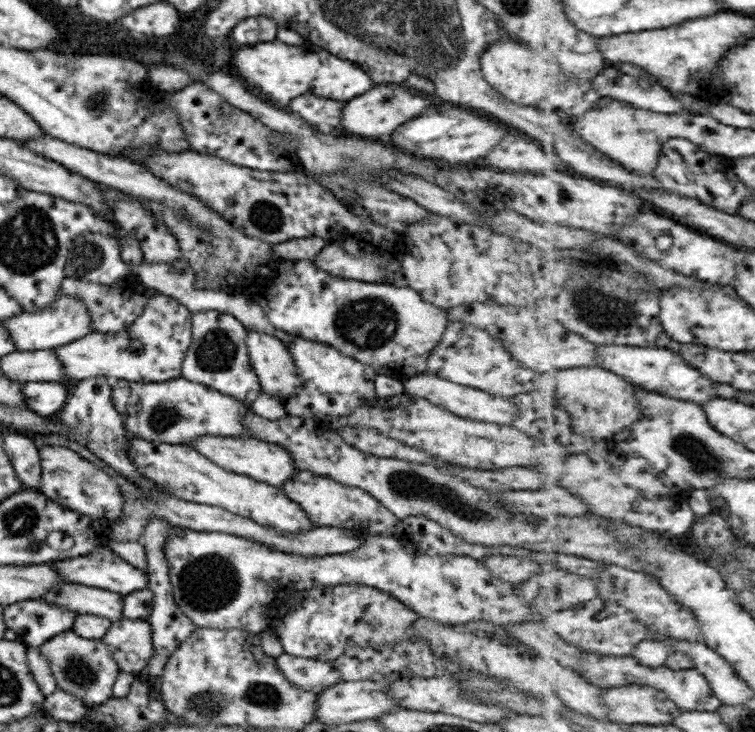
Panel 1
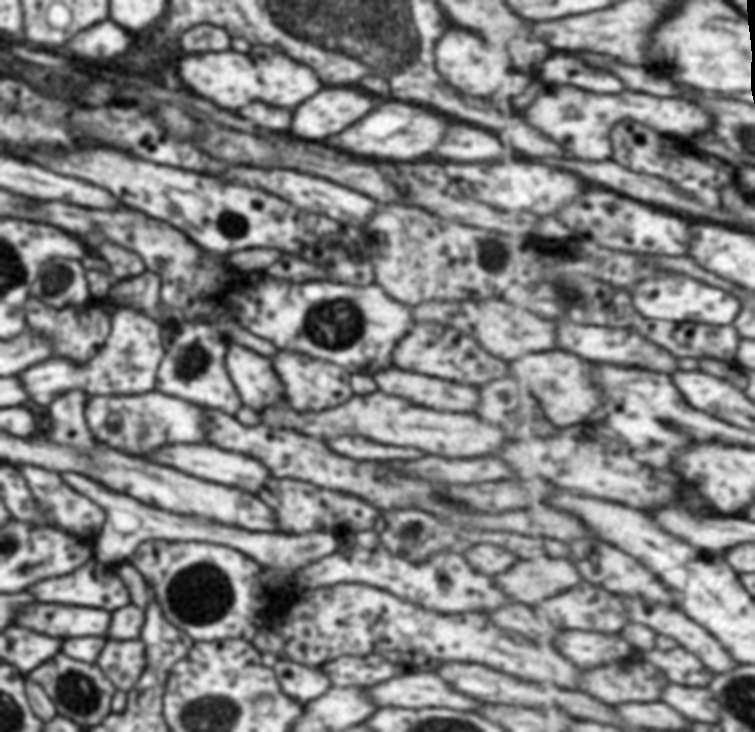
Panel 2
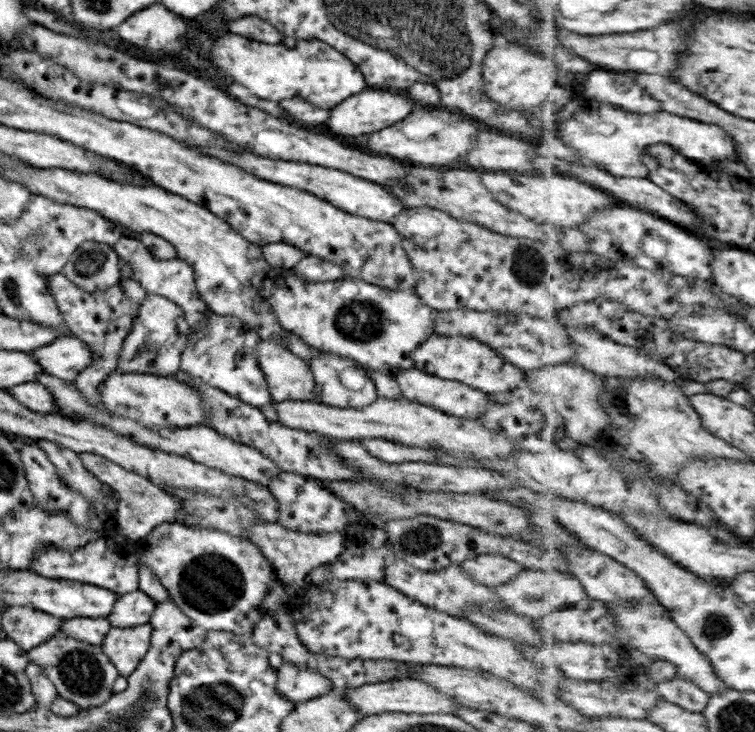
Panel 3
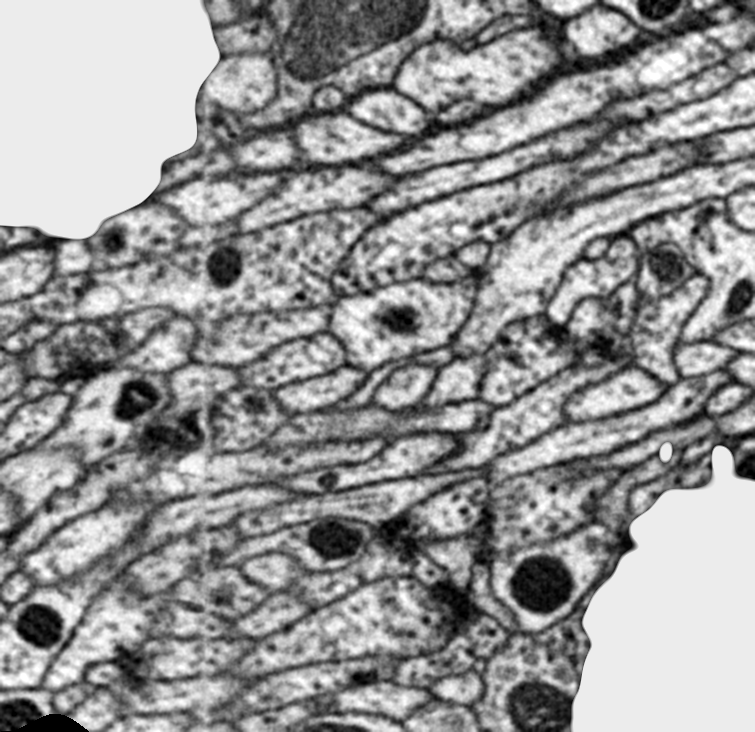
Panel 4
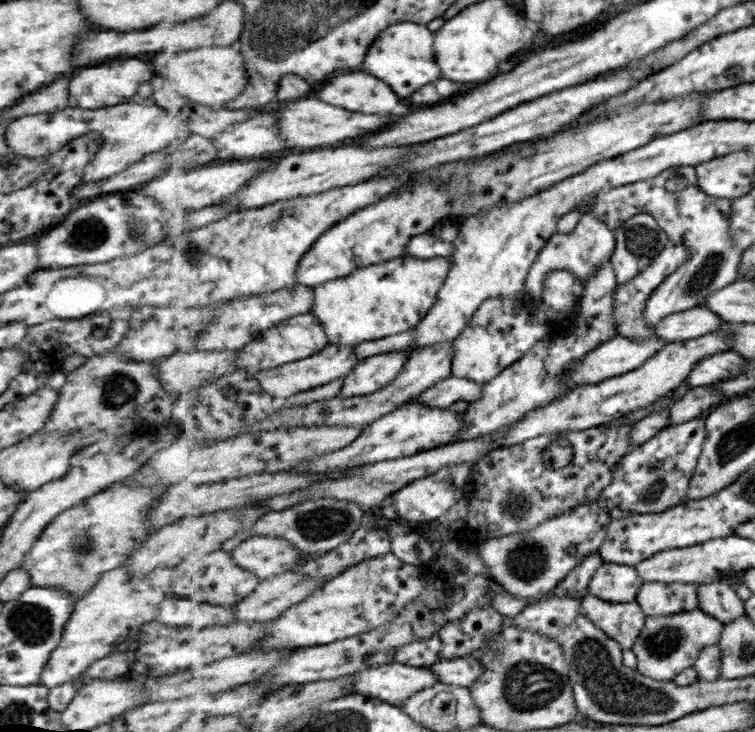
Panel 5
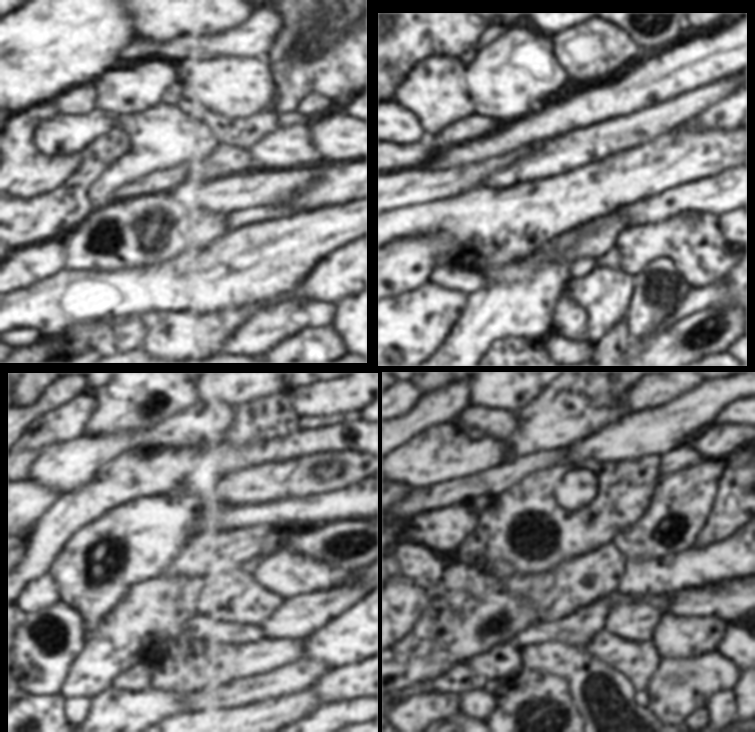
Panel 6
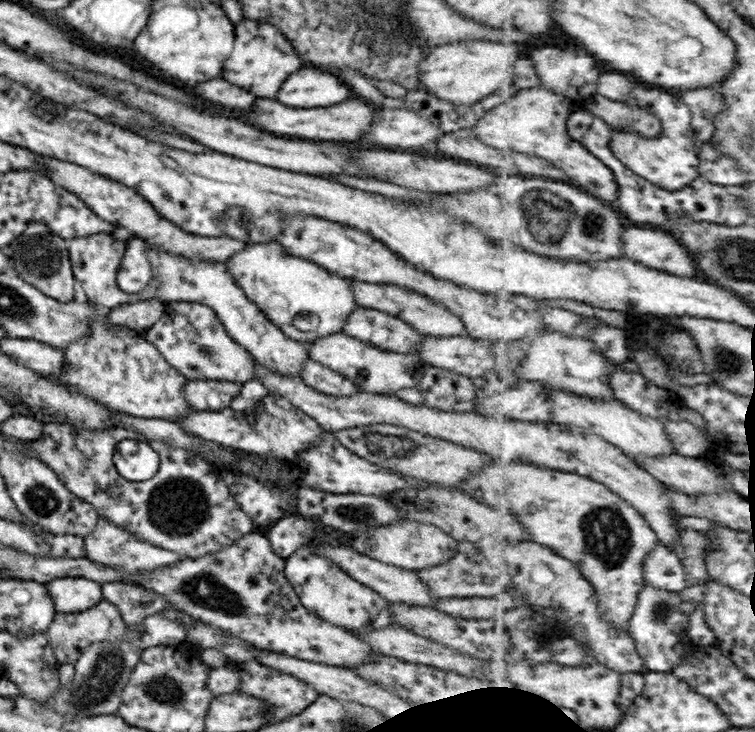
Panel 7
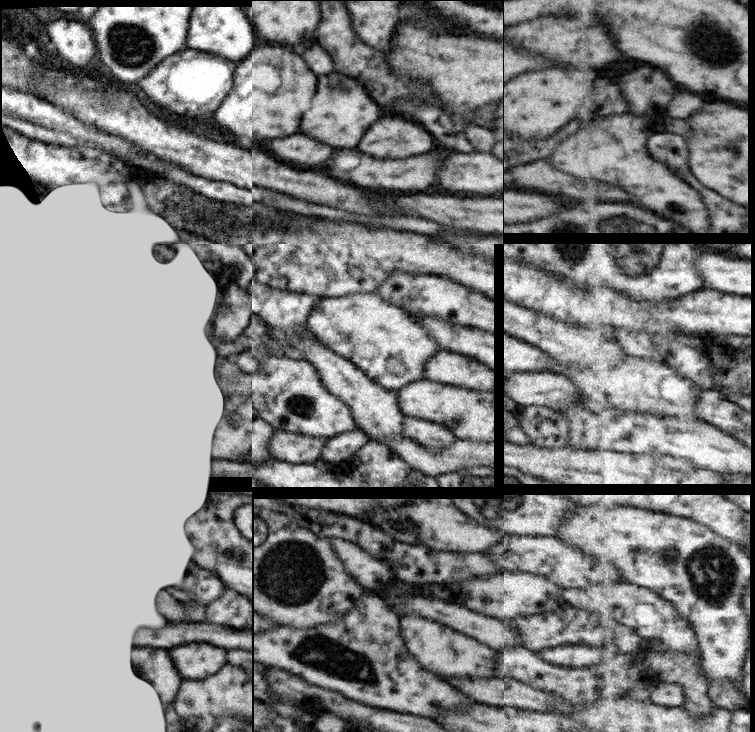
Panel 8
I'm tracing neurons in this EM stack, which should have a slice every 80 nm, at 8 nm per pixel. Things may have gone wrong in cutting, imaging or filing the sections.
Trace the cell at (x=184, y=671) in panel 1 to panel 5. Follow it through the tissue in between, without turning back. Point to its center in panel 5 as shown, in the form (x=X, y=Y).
(x=526, y=684)

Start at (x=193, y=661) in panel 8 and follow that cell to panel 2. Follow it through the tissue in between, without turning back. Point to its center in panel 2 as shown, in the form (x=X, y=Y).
(x=127, y=622)

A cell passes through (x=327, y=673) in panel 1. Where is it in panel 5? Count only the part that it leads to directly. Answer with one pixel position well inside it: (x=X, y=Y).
(x=464, y=672)

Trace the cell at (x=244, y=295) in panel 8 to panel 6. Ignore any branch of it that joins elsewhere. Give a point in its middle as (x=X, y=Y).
(x=570, y=320)

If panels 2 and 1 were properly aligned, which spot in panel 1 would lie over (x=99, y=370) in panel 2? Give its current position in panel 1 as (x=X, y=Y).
(x=125, y=352)

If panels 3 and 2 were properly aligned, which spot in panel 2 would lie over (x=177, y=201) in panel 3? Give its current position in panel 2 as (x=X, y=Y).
(x=139, y=216)

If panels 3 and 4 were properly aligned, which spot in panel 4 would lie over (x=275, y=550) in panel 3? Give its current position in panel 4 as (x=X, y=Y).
(x=479, y=550)

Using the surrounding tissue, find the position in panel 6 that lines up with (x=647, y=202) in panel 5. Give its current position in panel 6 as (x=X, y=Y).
(x=667, y=245)

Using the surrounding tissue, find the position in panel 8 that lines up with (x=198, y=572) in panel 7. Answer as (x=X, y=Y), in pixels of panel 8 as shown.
(x=314, y=637)

